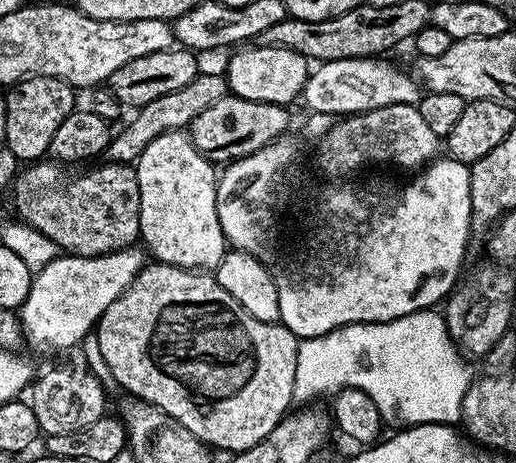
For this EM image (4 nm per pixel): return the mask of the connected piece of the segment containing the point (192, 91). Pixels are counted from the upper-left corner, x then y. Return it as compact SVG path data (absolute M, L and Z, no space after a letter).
M215 71L200 73L196 75L189 85L184 85L182 89L173 89L173 93L165 93L165 97L156 97L154 101L149 101L149 105L138 108L135 115L128 121L127 127L123 127L114 132L111 136L111 143L105 152L106 158L113 163L124 165L134 164L145 153L146 147L157 137L161 137L170 131L183 131L190 128L193 117L201 113L204 109L209 109L216 101L221 101L229 93L226 74Z

